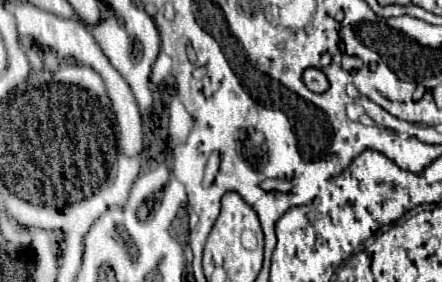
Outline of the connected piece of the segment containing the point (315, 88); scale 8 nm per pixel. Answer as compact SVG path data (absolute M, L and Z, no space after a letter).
M308 68L308 70L304 70L302 80L304 80L304 84L306 84L312 92L324 92L324 90L328 88L328 80L326 80L324 72L318 70L318 68Z

